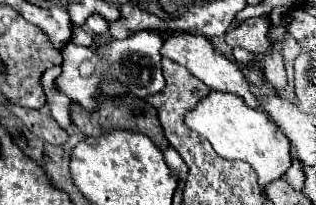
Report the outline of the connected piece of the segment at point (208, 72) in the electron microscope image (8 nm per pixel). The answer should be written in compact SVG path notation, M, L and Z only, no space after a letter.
M173 34L165 40L163 48L161 48L161 54L165 58L171 58L175 60L177 64L185 66L187 70L191 70L191 74L195 74L201 82L205 82L211 90L219 90L219 92L231 92L231 94L239 94L243 96L243 100L247 102L247 106L251 108L259 108L261 100L251 92L251 86L243 74L243 66L237 64L235 60L223 56L221 52L217 52L213 48L213 42L205 36L191 36L191 34Z

